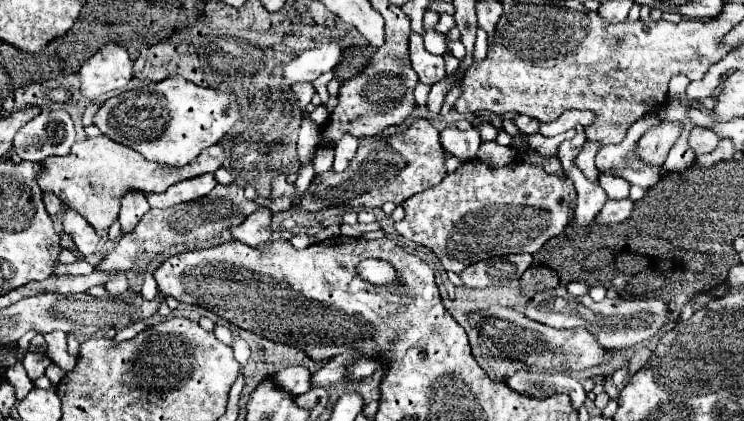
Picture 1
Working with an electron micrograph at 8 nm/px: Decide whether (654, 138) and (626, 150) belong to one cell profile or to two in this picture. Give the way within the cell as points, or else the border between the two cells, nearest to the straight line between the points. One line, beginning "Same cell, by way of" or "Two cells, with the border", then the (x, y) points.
Two cells, with the border (661, 121), (642, 136), (642, 139), (638, 142), (637, 155), (649, 163), (649, 165), (663, 165)

